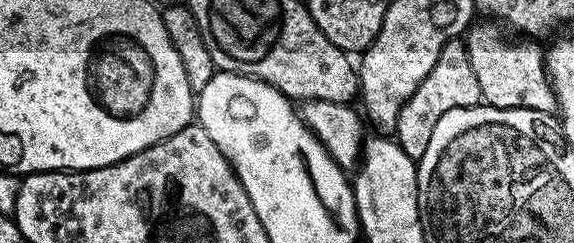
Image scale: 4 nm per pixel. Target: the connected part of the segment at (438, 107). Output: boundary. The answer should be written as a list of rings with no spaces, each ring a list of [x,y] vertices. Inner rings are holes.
[[[461,37],[448,40],[448,44],[444,44],[440,52],[440,60],[432,64],[432,72],[424,76],[424,84],[420,84],[420,88],[412,92],[404,108],[400,108],[398,123],[393,131],[398,147],[410,158],[422,158],[424,148],[428,148],[428,140],[432,140],[432,128],[436,128],[436,120],[440,120],[444,112],[452,112],[452,108],[476,106],[481,102],[480,84],[476,80],[476,72],[472,72],[465,41]]]

